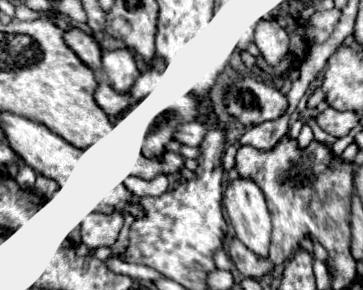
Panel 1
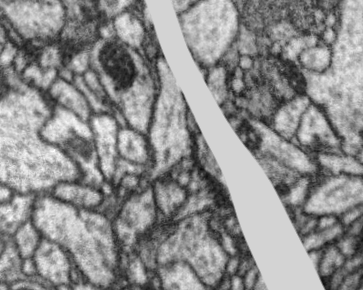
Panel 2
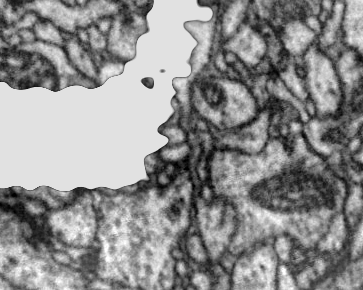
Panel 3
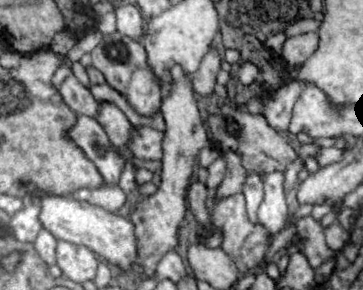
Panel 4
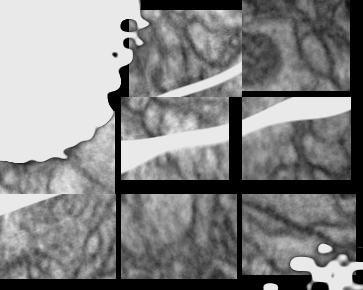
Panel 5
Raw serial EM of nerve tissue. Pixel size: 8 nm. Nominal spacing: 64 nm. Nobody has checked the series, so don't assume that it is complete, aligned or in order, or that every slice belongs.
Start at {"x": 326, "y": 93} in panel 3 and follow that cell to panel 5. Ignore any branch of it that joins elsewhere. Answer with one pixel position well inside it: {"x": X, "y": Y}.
{"x": 72, "y": 193}

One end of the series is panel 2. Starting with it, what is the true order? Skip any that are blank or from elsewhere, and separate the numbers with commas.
2, 4, 5, 1, 3

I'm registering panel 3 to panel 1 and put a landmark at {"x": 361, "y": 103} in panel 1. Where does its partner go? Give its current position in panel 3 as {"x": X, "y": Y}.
{"x": 345, "y": 119}

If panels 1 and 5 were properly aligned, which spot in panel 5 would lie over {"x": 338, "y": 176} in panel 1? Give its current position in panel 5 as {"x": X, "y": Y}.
{"x": 83, "y": 216}

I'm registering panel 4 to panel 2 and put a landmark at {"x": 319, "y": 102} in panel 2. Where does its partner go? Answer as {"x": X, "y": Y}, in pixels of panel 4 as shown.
{"x": 310, "y": 91}

